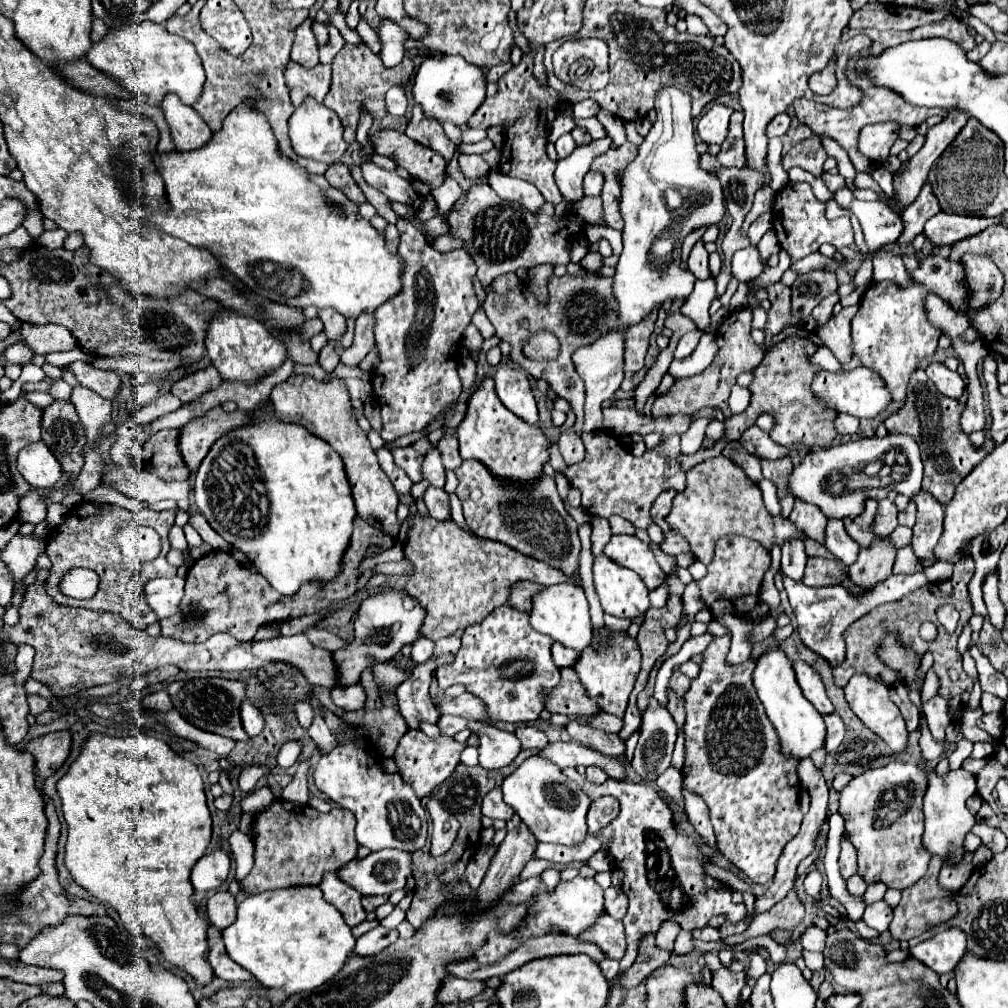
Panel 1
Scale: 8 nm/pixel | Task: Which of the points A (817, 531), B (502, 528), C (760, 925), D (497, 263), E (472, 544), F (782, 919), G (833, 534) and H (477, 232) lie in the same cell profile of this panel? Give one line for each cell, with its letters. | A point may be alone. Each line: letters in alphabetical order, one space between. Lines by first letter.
A
B
C F
D H
E
G

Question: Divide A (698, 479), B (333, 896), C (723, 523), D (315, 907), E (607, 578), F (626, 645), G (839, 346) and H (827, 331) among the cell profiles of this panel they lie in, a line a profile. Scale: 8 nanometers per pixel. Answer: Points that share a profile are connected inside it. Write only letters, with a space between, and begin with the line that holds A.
A C
B
D
E
F
G H

